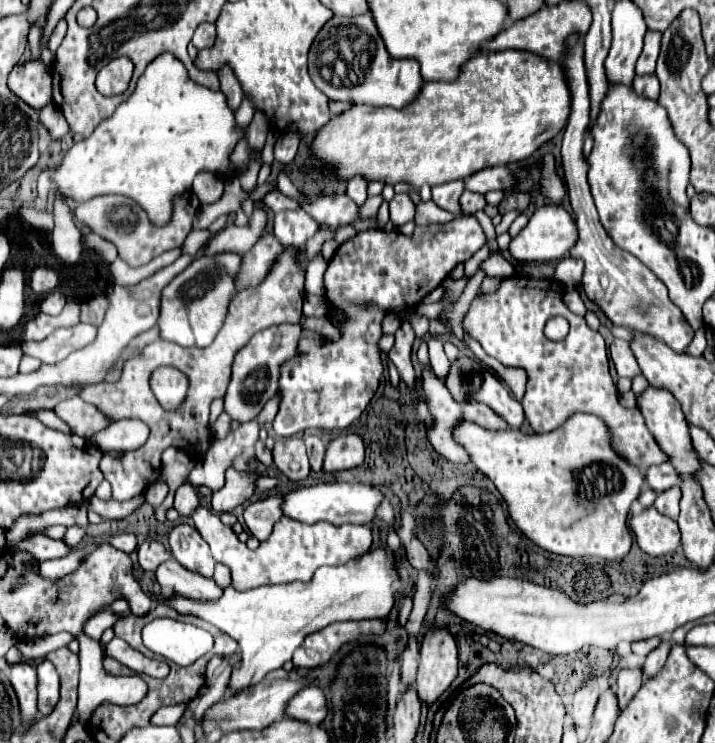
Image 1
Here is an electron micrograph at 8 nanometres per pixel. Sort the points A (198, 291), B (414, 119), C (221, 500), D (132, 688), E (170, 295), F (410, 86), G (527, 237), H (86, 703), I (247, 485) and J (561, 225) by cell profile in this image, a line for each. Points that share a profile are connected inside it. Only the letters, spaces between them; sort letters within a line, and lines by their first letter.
A E
B
C I
D H
F
G J

